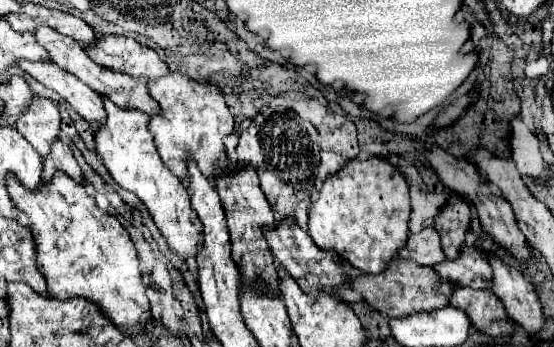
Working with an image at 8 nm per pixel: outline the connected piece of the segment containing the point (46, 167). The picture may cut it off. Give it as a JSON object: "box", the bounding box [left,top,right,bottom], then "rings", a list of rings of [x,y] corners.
{"box":[41,141,81,181],"rings":[[[53,141],[53,149],[49,151],[49,157],[43,159],[43,173],[41,173],[41,179],[49,181],[53,177],[53,173],[57,171],[63,171],[67,173],[69,177],[73,177],[75,181],[81,181],[81,169],[73,157],[73,151],[69,145],[65,145],[63,141]]]}

